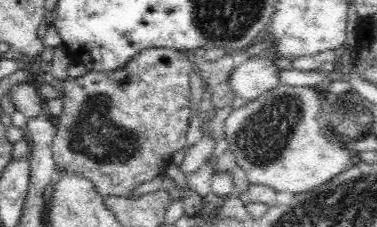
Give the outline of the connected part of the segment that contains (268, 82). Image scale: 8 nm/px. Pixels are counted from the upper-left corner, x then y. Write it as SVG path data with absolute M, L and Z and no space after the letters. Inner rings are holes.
M251 58L239 61L231 72L231 87L235 96L252 101L279 85L279 68L273 58Z

